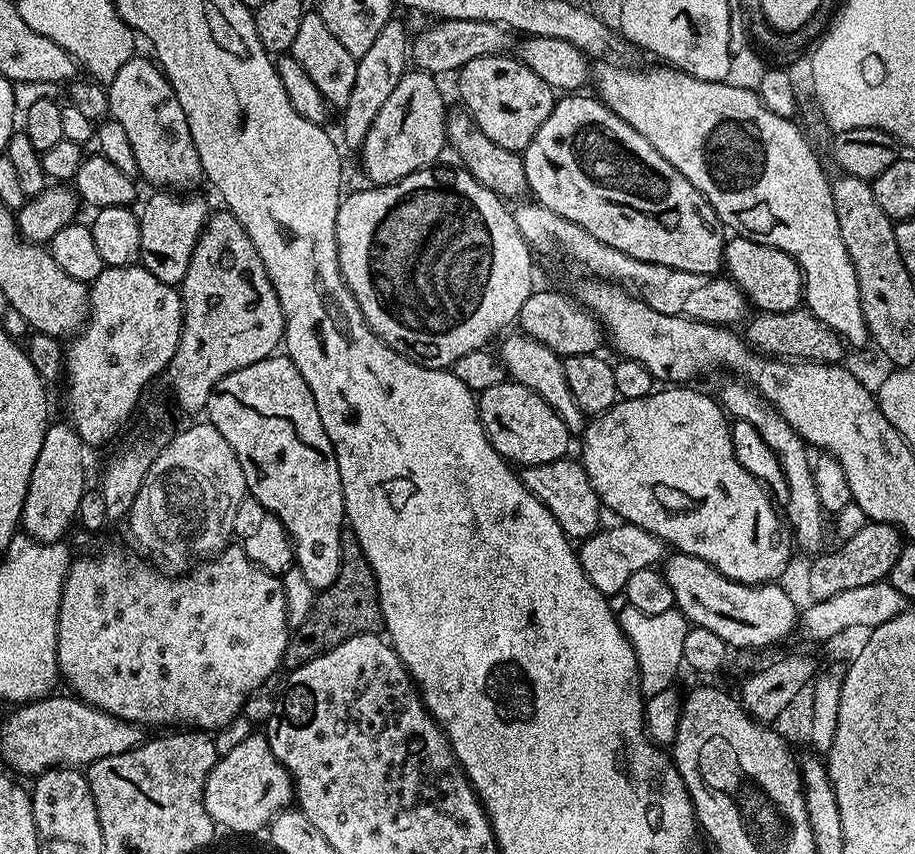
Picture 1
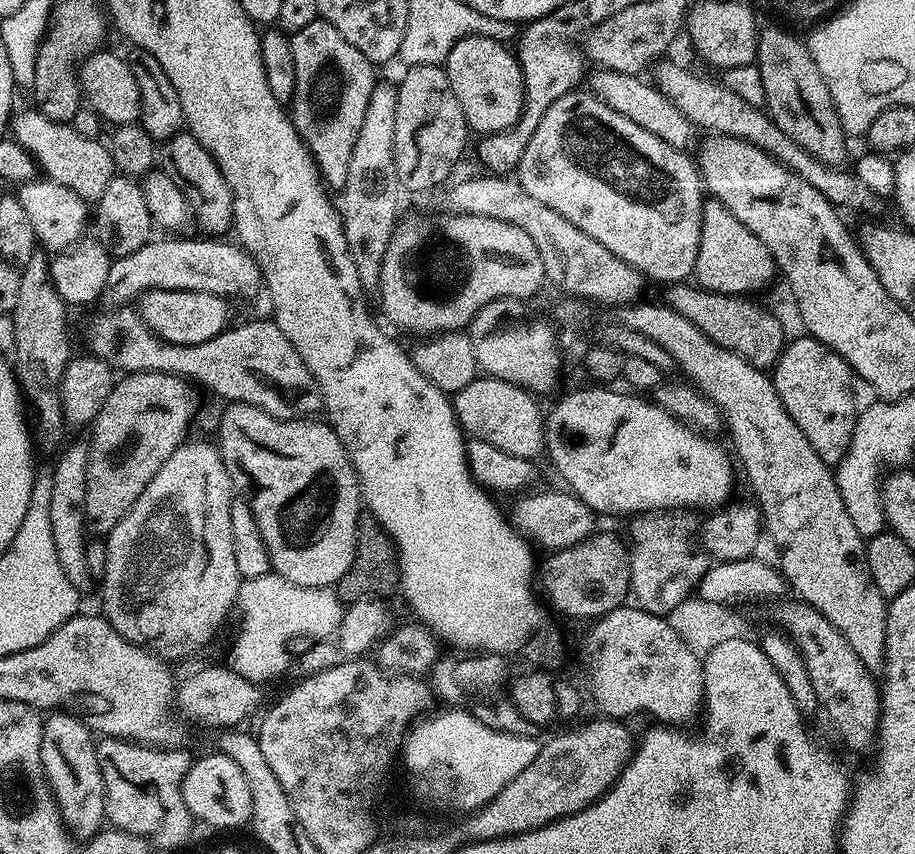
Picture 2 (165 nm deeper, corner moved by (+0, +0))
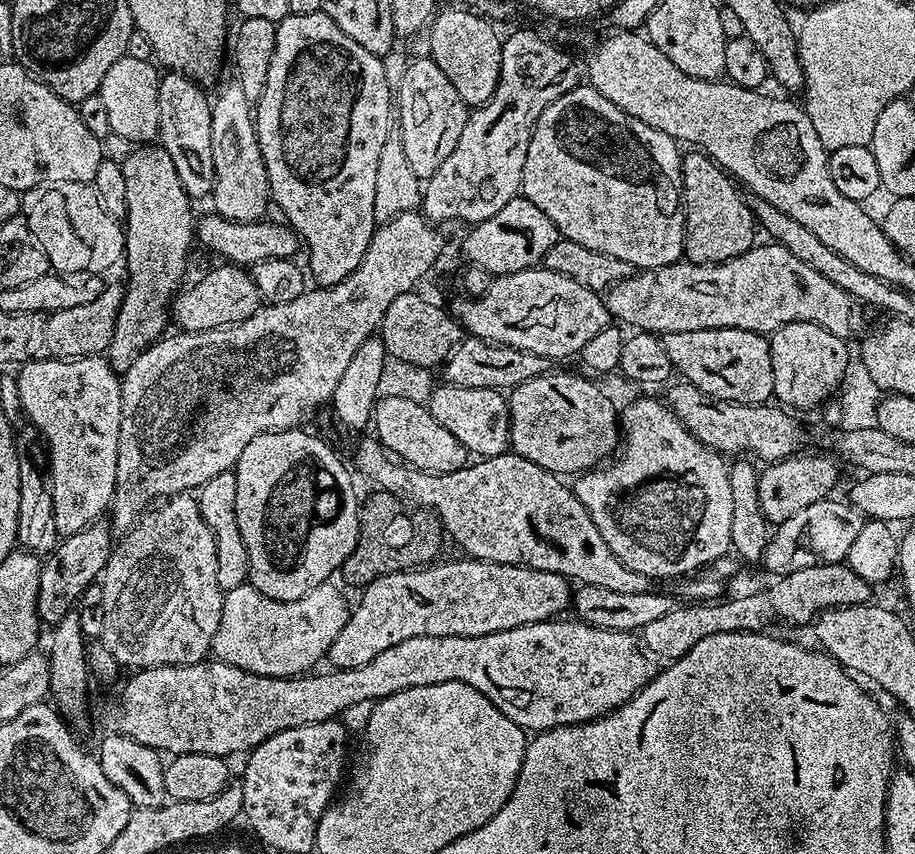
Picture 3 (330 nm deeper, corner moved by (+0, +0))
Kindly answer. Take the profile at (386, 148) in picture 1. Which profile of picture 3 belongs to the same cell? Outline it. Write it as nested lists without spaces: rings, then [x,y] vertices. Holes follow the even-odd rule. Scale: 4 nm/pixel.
[[[416,58],[412,62],[401,74],[400,88],[398,84],[394,96],[398,105],[398,131],[410,170],[414,170],[418,177],[427,178],[438,170],[438,166],[442,166],[442,162],[446,162],[450,150],[454,150],[470,108],[462,102],[462,98],[458,98],[458,90],[454,90],[450,78],[438,70],[431,58]]]

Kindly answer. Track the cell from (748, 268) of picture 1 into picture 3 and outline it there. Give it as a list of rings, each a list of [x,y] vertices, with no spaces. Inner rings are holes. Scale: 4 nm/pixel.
[[[692,150],[681,159],[684,175],[684,255],[690,264],[721,264],[749,252],[757,243],[758,225],[737,183],[709,156]]]

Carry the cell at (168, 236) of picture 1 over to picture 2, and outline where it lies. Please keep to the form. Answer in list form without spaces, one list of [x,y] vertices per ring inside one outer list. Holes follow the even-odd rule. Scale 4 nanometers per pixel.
[[[181,130],[163,141],[158,152],[158,164],[166,174],[170,174],[170,178],[174,178],[174,186],[182,190],[186,202],[192,207],[195,223],[200,223],[208,231],[205,233],[220,238],[227,228],[229,231],[233,227],[234,198],[230,186],[226,178],[222,178],[222,170],[218,170],[218,162],[214,162],[210,150],[206,150],[206,146],[202,146],[202,142],[198,142],[191,132]]]

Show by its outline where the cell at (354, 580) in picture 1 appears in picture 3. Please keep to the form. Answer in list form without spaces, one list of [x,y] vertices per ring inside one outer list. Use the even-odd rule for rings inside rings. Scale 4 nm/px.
[[[372,490],[368,497],[363,497],[360,506],[360,537],[356,549],[346,558],[342,569],[342,577],[348,584],[363,586],[374,582],[374,578],[394,574],[395,572],[410,572],[419,570],[435,561],[440,552],[440,536],[442,527],[440,521],[428,510],[413,510],[403,500],[394,498],[394,494]]]

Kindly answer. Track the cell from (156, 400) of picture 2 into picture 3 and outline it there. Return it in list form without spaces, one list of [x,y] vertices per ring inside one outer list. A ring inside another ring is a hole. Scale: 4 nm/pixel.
[[[97,522],[78,530],[78,534],[70,534],[67,538],[61,539],[56,549],[47,553],[46,559],[40,565],[36,607],[41,625],[55,626],[58,622],[62,622],[62,618],[66,618],[68,612],[73,611],[83,591],[101,579],[113,547],[113,529],[107,523]]]

